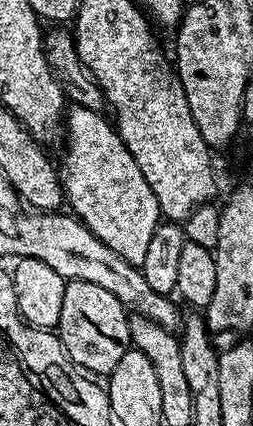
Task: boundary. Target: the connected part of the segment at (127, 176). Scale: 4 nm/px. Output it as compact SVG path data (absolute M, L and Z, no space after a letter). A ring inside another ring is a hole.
M72 105L65 114L65 130L67 126L67 147L63 150L63 163L58 163L59 179L63 182L63 193L70 213L82 222L101 244L105 244L121 260L130 266L142 268L149 249L149 240L159 227L161 215L157 196L153 196L153 188L149 188L149 180L141 176L141 168L137 168L137 160L125 148L119 139L119 132L110 121L102 118L102 113L90 110L87 106Z

